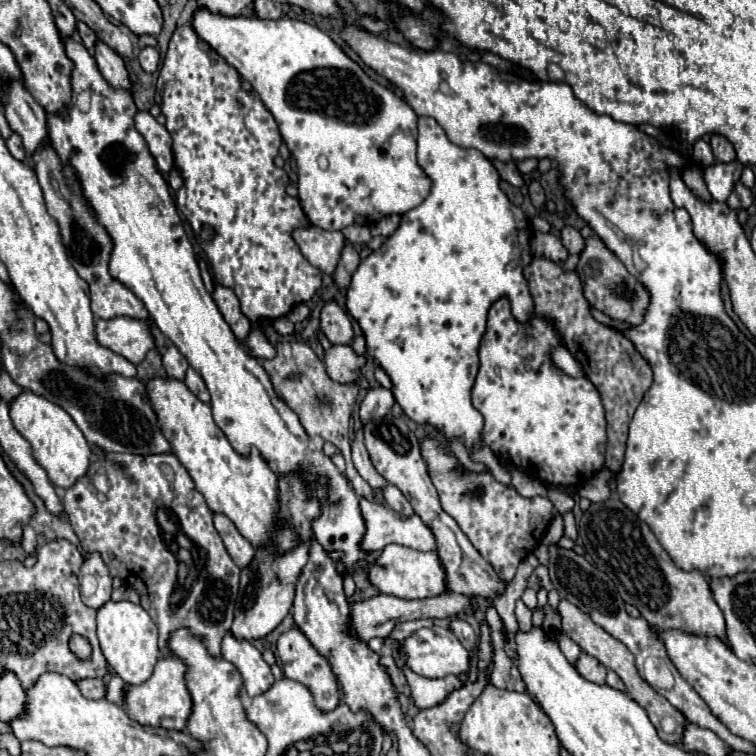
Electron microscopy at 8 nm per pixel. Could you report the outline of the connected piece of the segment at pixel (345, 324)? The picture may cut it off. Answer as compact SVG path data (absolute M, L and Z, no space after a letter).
M326 302L320 312L320 328L334 344L352 344L354 330L348 314L334 302Z

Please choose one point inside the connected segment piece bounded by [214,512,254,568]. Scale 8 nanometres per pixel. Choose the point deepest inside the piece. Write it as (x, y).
(238, 547)

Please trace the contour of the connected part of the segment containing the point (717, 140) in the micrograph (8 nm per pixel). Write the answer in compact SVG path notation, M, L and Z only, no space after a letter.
M712 136L710 138L710 146L712 146L712 150L714 150L714 158L716 158L716 162L732 162L732 160L736 160L736 152L734 152L734 148L732 148L732 144L724 138L724 136Z

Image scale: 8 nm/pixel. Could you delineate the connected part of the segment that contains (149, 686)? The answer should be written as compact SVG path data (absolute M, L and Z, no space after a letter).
M160 656L152 676L138 686L124 688L124 710L126 714L146 726L160 726L168 730L184 730L184 720L188 720L188 712L192 710L192 700L188 696L188 688L184 684L184 664L172 656Z

